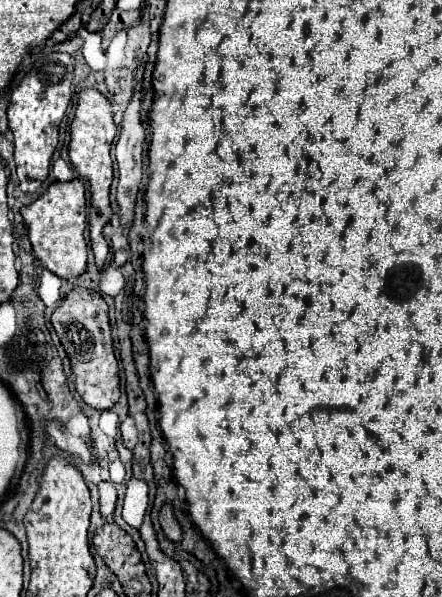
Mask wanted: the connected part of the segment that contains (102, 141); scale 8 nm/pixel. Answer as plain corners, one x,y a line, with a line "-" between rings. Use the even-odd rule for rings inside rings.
81,89
79,91
79,105
75,117
71,121
71,143
69,143
69,157
75,171
85,177
91,185
91,211
89,211
89,231
91,231
91,249
95,255
95,263
102,268
110,254
107,241
104,239
103,227
111,219
111,205
109,205
109,187
113,181
113,163
111,163
111,145
117,135
117,125
113,123
111,103
103,93
97,89

